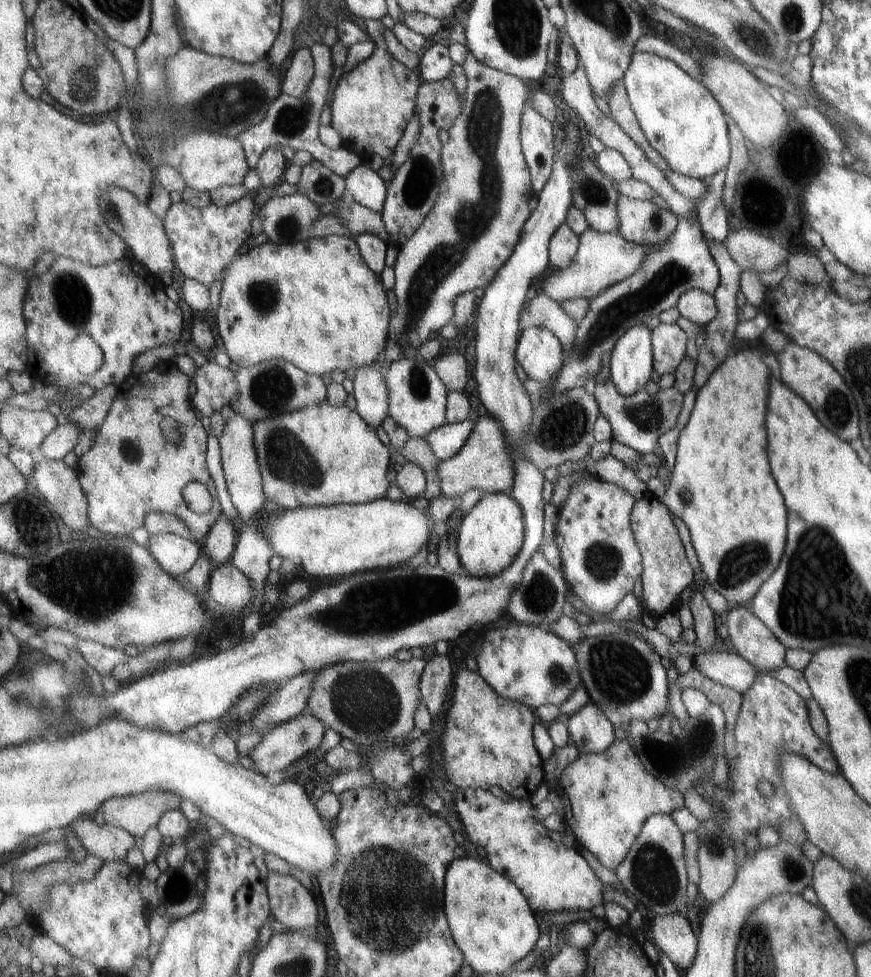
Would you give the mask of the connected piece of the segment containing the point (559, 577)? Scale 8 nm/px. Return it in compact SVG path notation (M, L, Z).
M538 550L532 556L532 560L524 570L522 581L513 591L512 600L507 608L507 616L519 623L545 627L549 629L563 614L563 604L566 601L566 593L569 584L562 570L557 570L543 554Z

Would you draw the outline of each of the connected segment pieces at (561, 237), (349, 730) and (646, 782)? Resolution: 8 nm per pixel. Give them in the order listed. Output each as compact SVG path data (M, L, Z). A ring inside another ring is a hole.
M565 222L550 244L550 264L555 270L566 269L571 266L580 250L580 236Z
M396 656L388 659L377 660L377 661L363 661L363 662L353 662L347 661L339 664L332 664L322 668L316 674L316 679L313 685L313 692L311 693L310 699L308 700L308 707L310 708L311 714L315 715L321 722L324 722L326 726L330 726L333 730L336 730L343 738L348 738L356 746L378 746L379 742L384 742L385 740L391 740L393 738L405 738L407 734L411 734L415 730L415 712L417 712L419 703L422 700L422 688L421 681L423 674L417 674L415 666L417 662L415 660L421 660L422 658L413 657L411 660L402 661Z
M626 739L617 741L609 751L583 755L573 763L560 778L559 792L565 792L570 804L570 812L574 818L574 842L589 850L607 869L616 872L616 869L630 854L633 844L640 839L645 824L654 815L671 815L677 810L686 808L684 794L668 786L655 777L644 766L631 742Z

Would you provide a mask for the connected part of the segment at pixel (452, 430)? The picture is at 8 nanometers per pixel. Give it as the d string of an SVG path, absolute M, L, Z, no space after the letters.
M468 420L457 424L446 422L423 438L435 453L436 458L444 461L455 456L467 444L473 429Z

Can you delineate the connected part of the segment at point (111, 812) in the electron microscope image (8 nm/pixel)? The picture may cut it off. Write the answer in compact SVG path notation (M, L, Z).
M147 791L109 798L102 804L101 810L107 823L127 829L140 840L146 830L157 827L163 815L181 801L169 791Z

